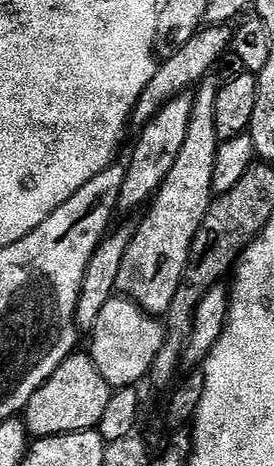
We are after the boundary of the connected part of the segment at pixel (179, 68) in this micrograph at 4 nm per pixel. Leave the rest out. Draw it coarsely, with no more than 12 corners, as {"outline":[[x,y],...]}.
{"outline":[[203,25],[159,65],[133,125],[187,93],[227,53],[229,25]]}

